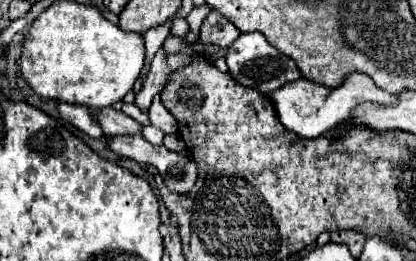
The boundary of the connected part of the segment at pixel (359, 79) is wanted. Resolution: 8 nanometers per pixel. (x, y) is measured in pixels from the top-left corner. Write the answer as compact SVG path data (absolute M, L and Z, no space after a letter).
M352 72L344 78L344 82L336 88L328 88L310 80L296 80L296 82L288 82L286 86L282 86L280 90L270 94L270 100L274 102L278 120L294 134L300 134L302 138L316 138L322 134L328 134L330 130L334 130L338 124L348 122L354 116L354 110L364 104L364 102L376 102L376 104L386 104L386 106L394 106L398 94L390 94L380 90L378 86L374 86L372 78L368 78L366 74L360 72Z

